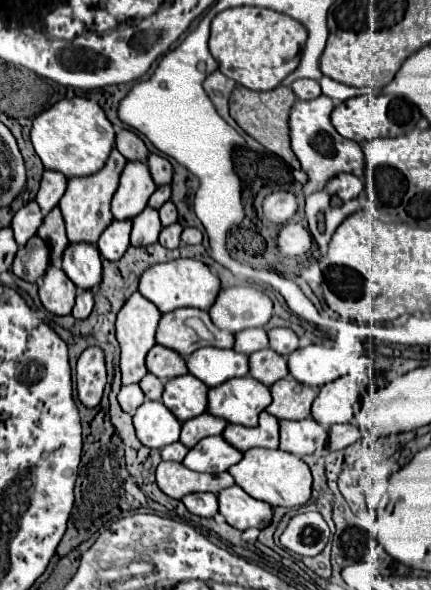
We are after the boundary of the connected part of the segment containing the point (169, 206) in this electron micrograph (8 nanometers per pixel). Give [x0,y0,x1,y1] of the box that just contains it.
[159,202,177,226]

